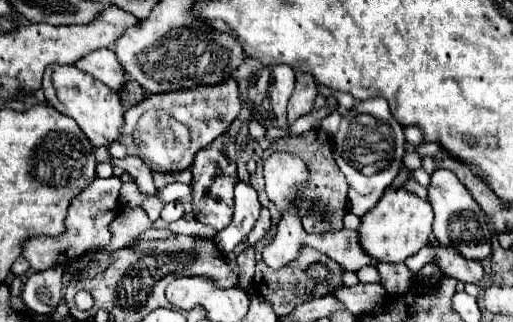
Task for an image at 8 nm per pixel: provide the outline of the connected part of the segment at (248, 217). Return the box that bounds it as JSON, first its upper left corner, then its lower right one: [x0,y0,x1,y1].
[215,181,261,255]

